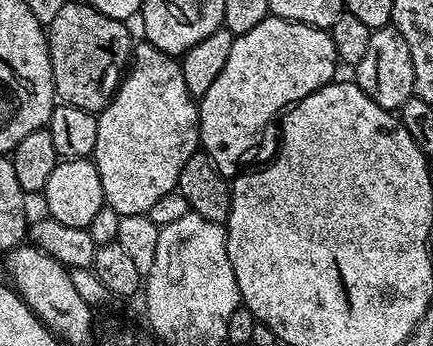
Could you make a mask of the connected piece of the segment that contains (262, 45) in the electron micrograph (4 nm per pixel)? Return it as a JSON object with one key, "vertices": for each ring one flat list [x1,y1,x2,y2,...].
{"vertices":[[268,16,255,30,247,30,247,34,236,37,231,46,231,54,227,54,227,66,219,70,219,78,207,89,207,94,199,100,199,119,201,121,201,143,206,156,211,157,218,168,223,167,223,158,229,156,234,160,249,144,249,136,269,116,269,112,284,113,286,109,298,104,303,98,319,90,324,84,334,83,333,76,339,69,337,51,332,35,326,29,303,26,299,22,287,22,278,16]]}

